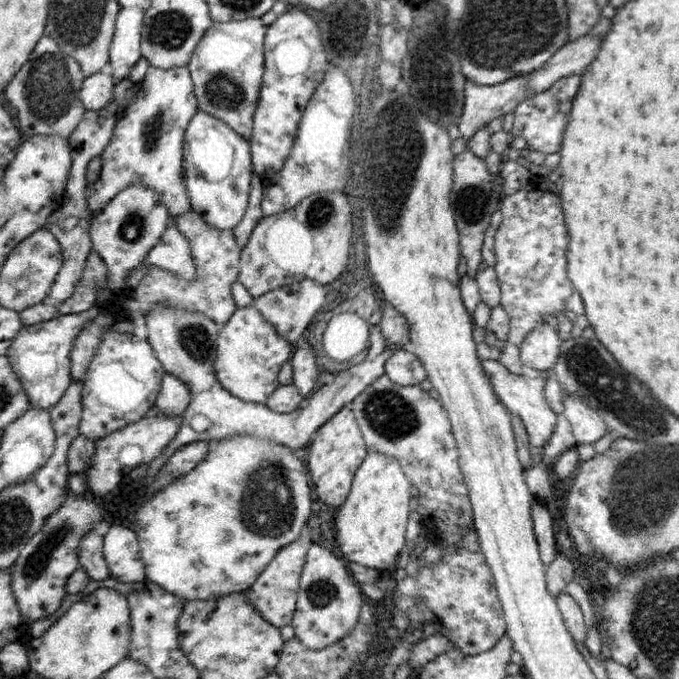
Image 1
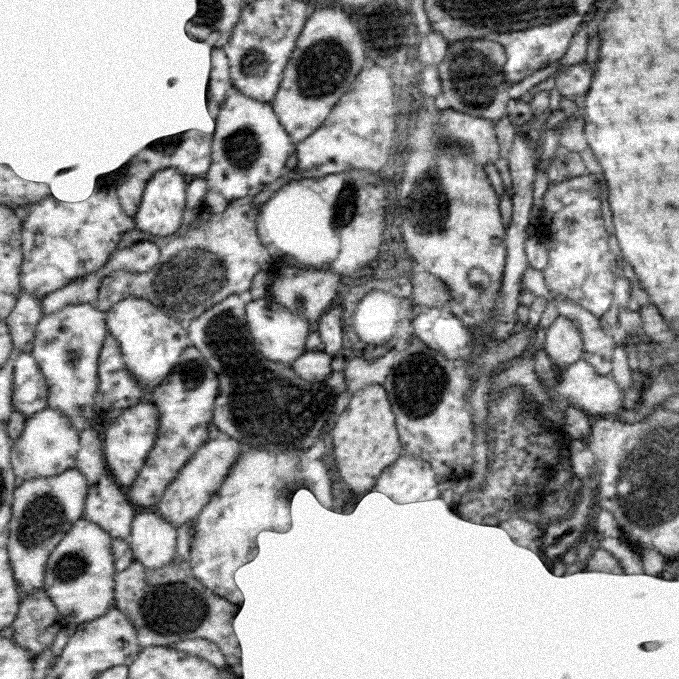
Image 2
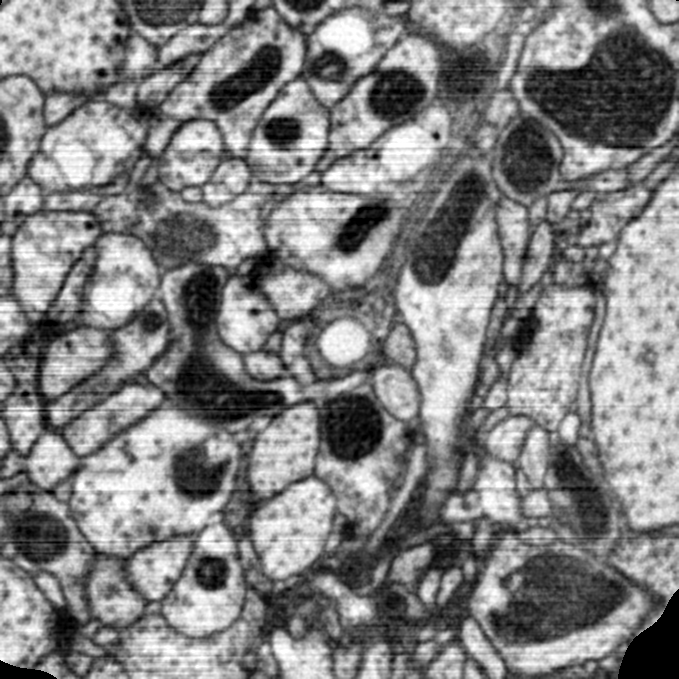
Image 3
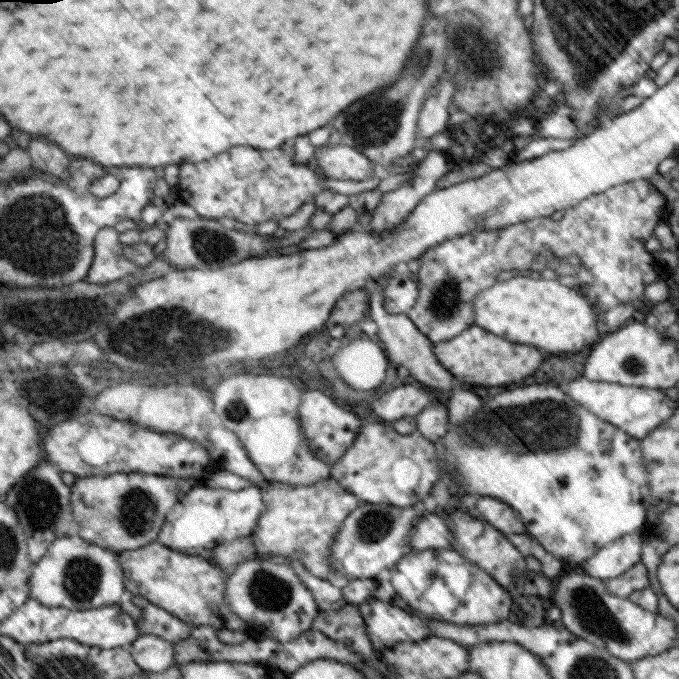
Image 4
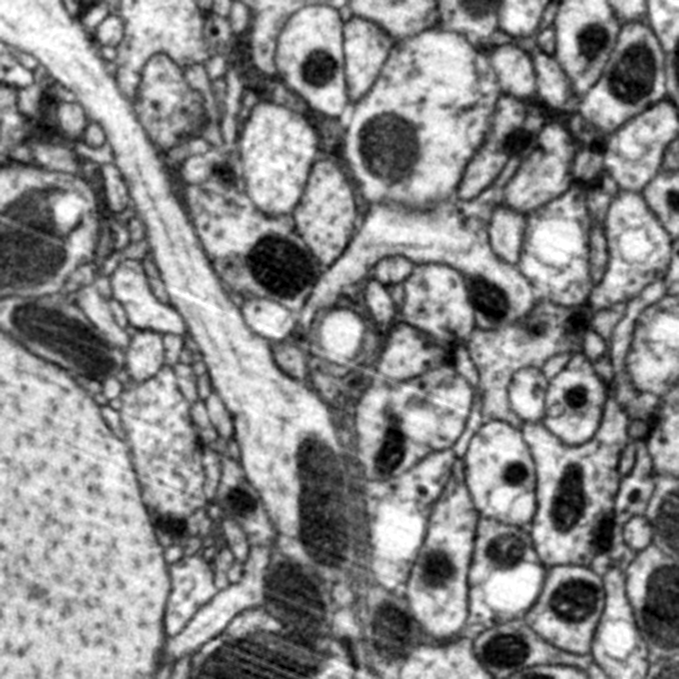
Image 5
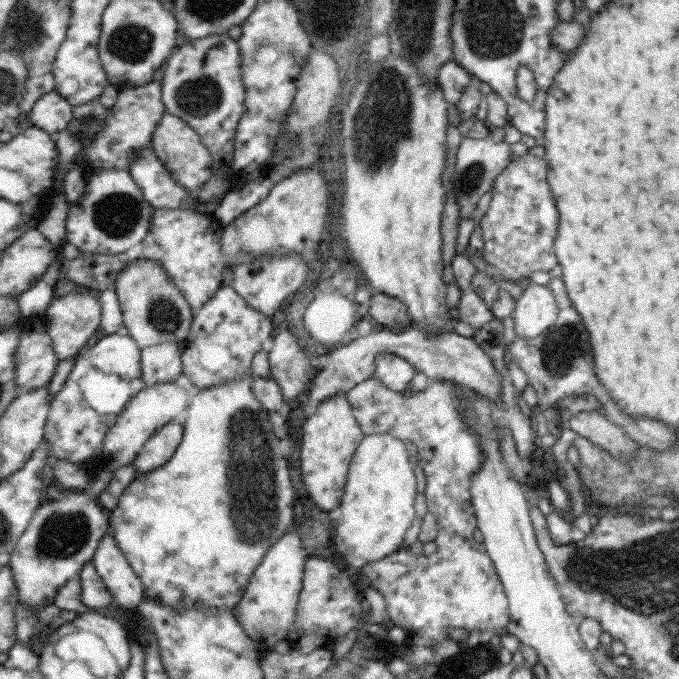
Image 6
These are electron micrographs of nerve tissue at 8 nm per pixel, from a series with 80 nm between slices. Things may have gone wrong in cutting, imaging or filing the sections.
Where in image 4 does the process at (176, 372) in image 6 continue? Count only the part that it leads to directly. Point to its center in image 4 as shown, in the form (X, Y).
(433, 531)

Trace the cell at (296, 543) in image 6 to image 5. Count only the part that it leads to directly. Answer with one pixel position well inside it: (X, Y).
(364, 46)

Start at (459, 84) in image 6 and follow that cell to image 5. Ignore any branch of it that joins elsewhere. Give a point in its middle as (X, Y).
(208, 621)

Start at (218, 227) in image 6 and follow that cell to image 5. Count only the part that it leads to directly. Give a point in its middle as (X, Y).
(548, 329)

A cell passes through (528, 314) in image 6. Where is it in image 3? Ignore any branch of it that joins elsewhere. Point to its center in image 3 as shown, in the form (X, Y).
(505, 442)

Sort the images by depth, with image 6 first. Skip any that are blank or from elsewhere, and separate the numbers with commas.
6, 4, 1, 5, 3, 2

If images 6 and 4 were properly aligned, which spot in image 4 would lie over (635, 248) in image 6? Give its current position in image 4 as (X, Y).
(265, 66)

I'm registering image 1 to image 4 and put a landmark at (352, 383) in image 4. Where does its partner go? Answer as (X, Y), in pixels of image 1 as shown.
(332, 326)

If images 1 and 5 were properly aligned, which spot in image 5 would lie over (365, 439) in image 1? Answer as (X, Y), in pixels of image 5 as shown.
(295, 235)

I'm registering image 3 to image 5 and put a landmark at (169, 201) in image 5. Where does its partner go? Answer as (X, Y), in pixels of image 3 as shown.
(411, 547)

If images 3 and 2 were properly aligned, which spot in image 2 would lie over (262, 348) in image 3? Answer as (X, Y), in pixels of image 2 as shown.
(305, 350)

